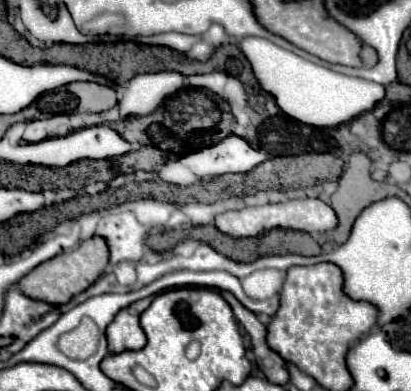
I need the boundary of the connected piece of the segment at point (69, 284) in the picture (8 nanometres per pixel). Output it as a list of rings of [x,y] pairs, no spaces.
[[[92,236],[88,240],[82,240],[80,246],[72,252],[62,252],[58,256],[54,256],[52,260],[36,266],[32,272],[28,272],[20,282],[18,288],[28,296],[28,298],[36,298],[36,300],[44,300],[50,304],[66,304],[72,296],[84,292],[94,280],[98,280],[98,276],[106,270],[108,266],[108,256],[110,256],[110,248],[106,244],[106,240],[102,236]]]

